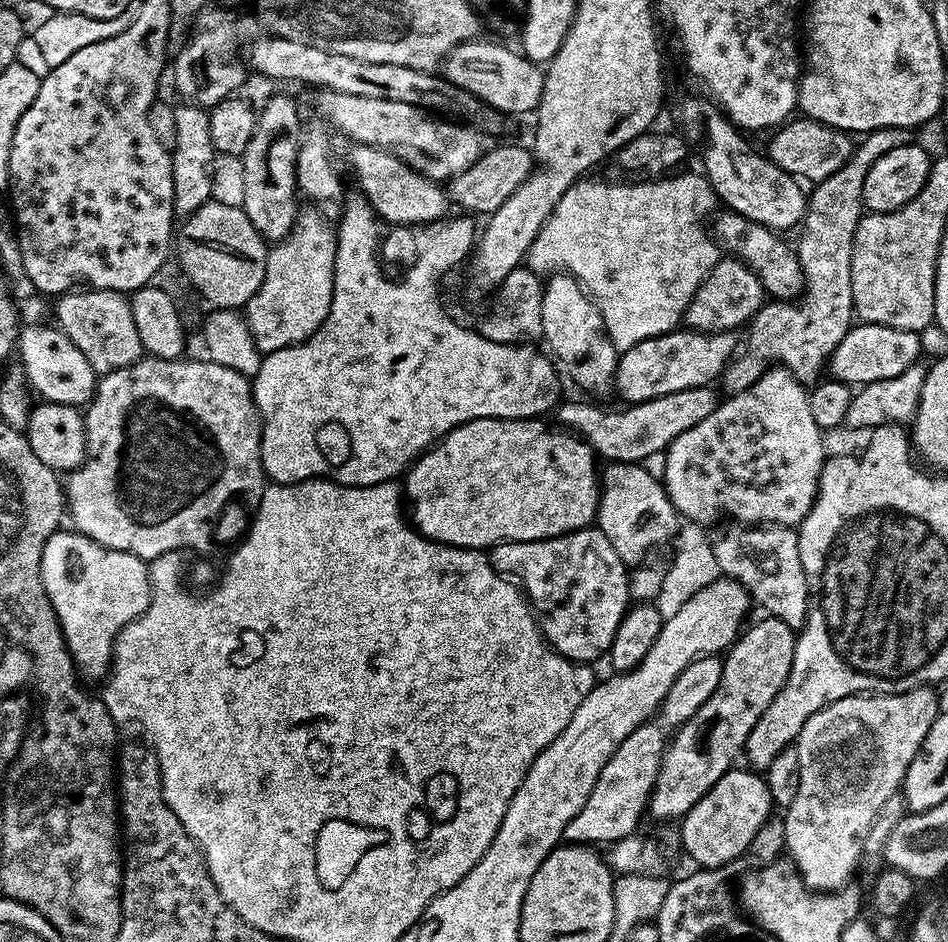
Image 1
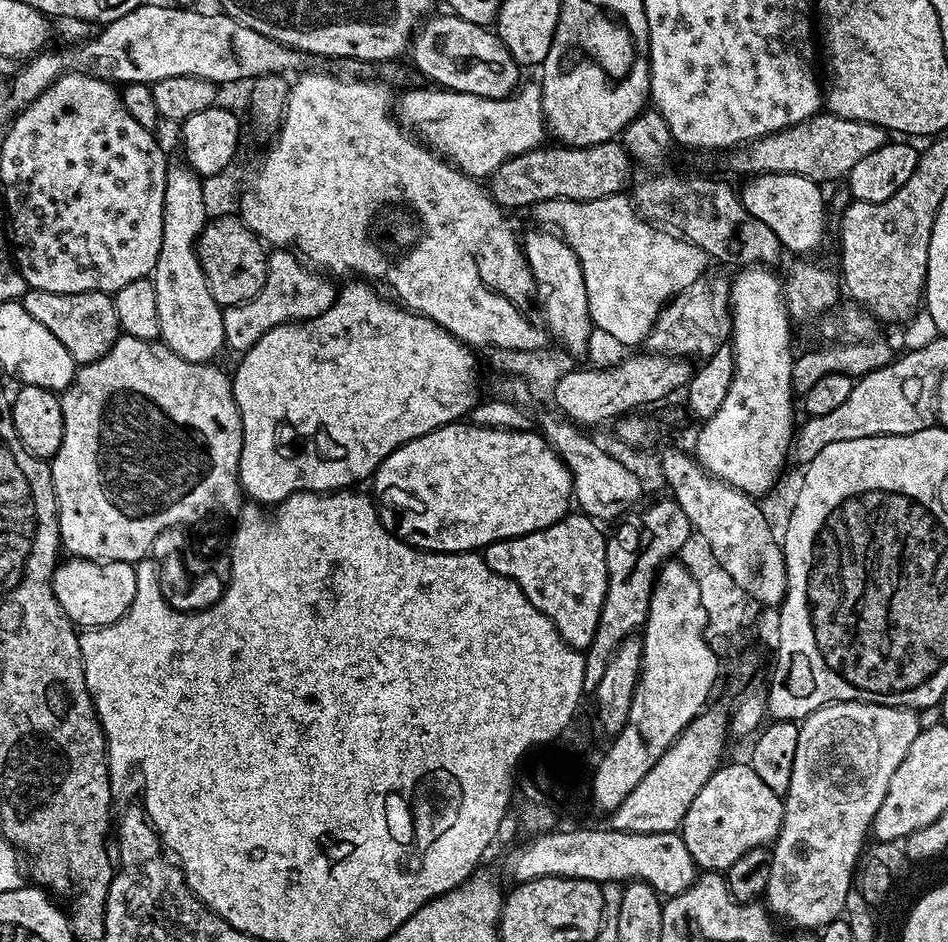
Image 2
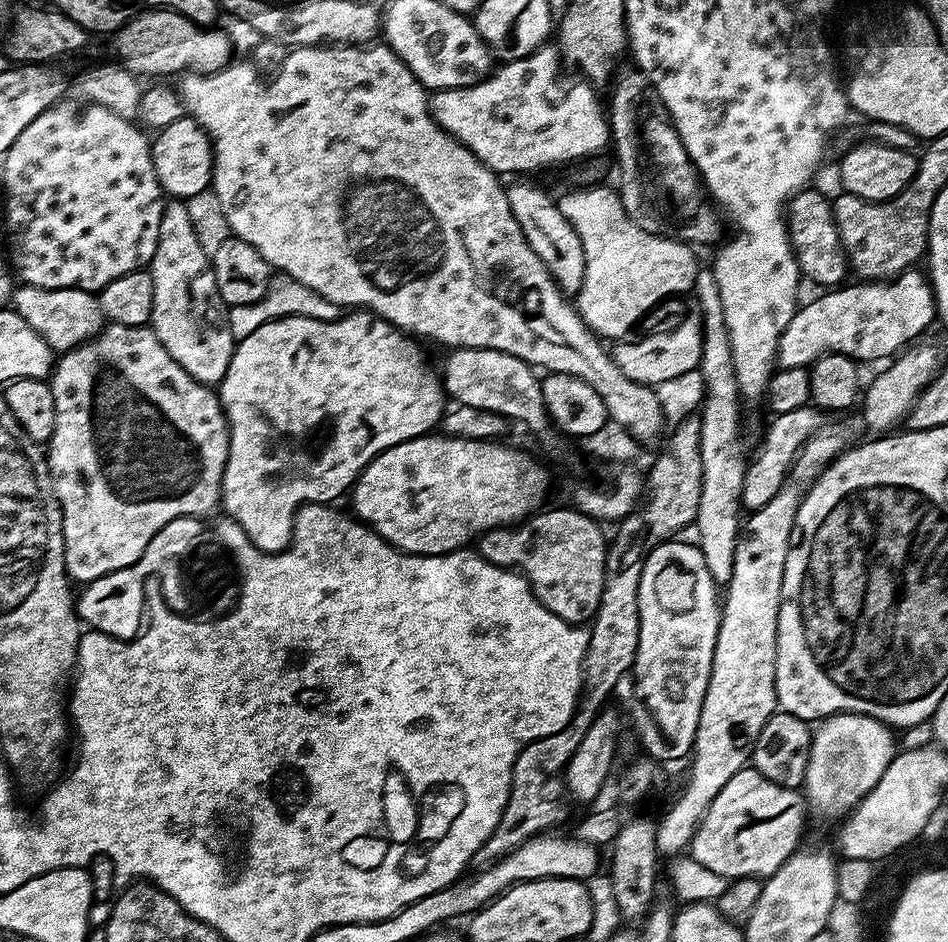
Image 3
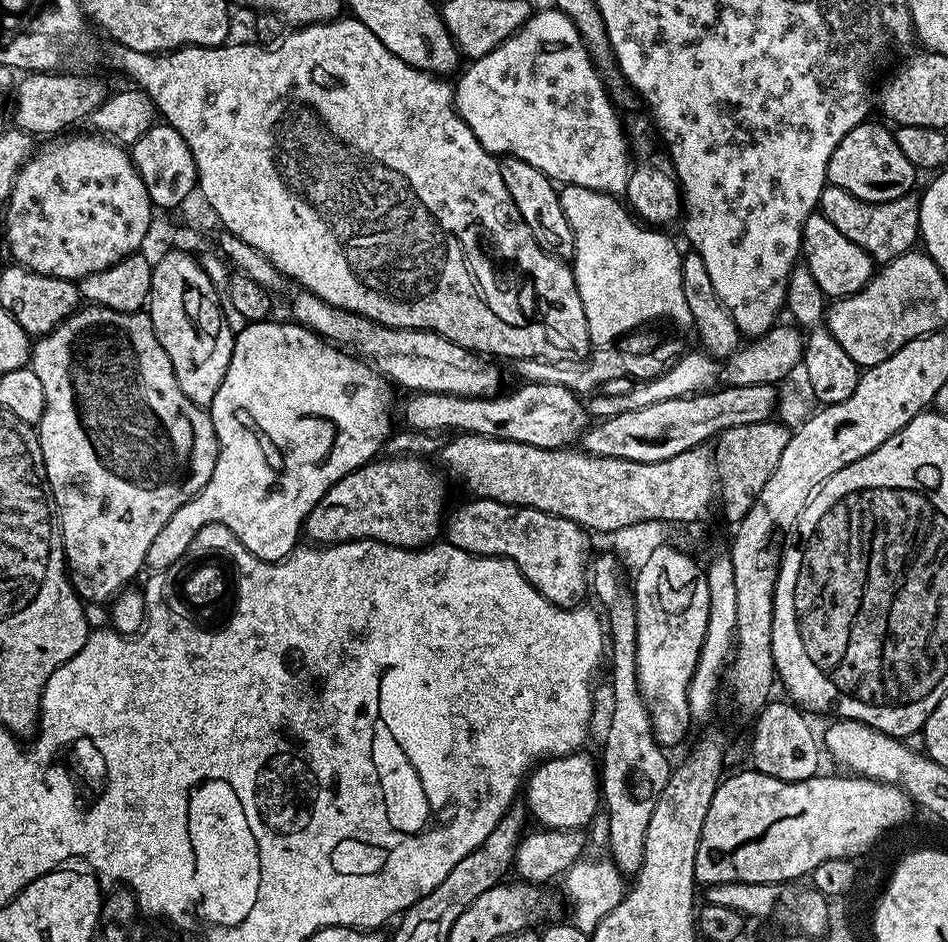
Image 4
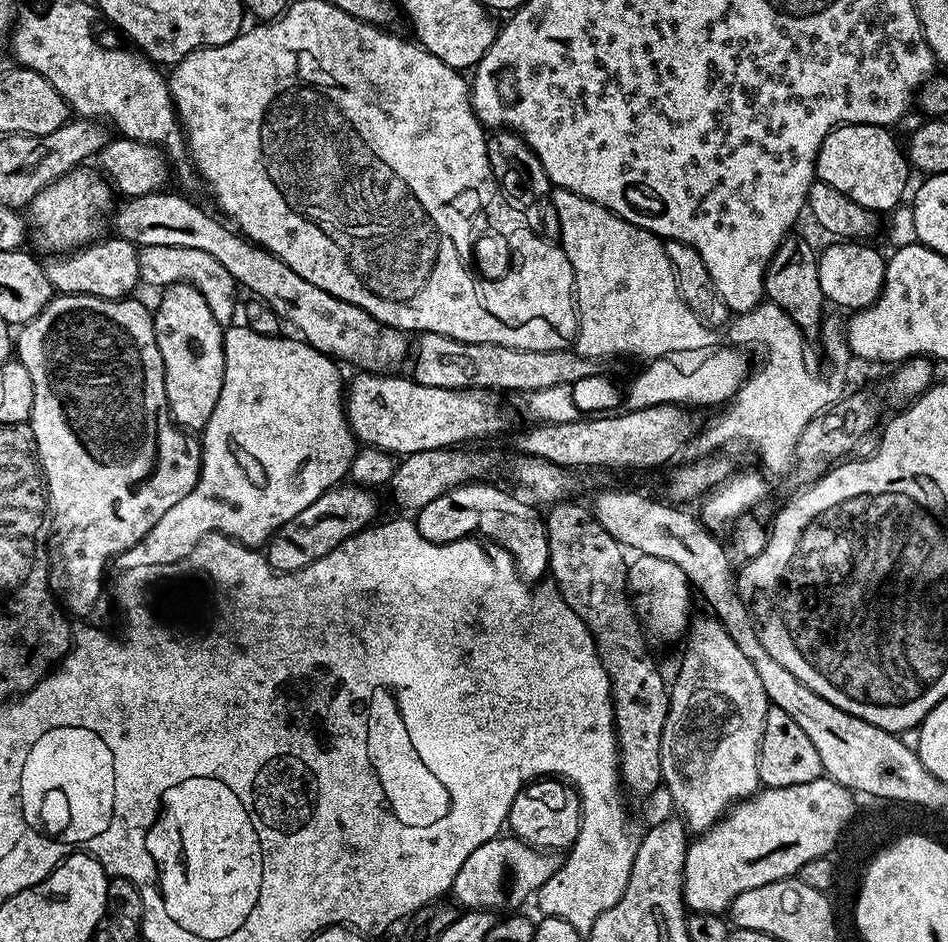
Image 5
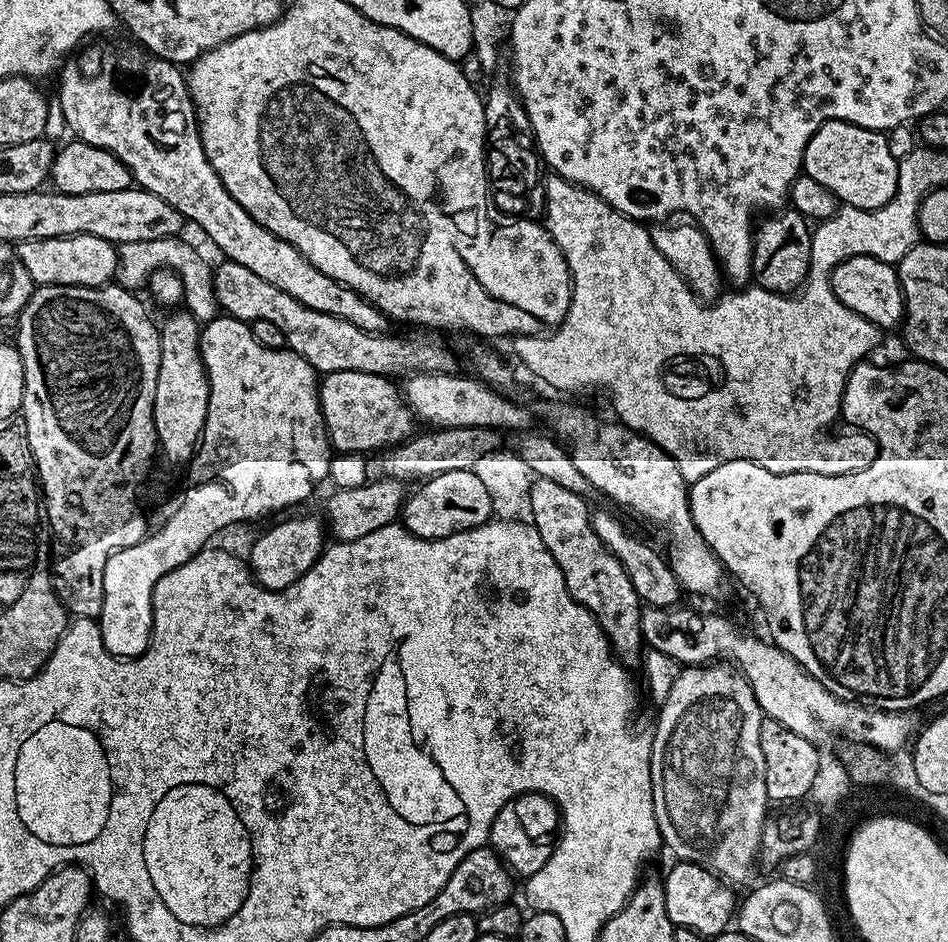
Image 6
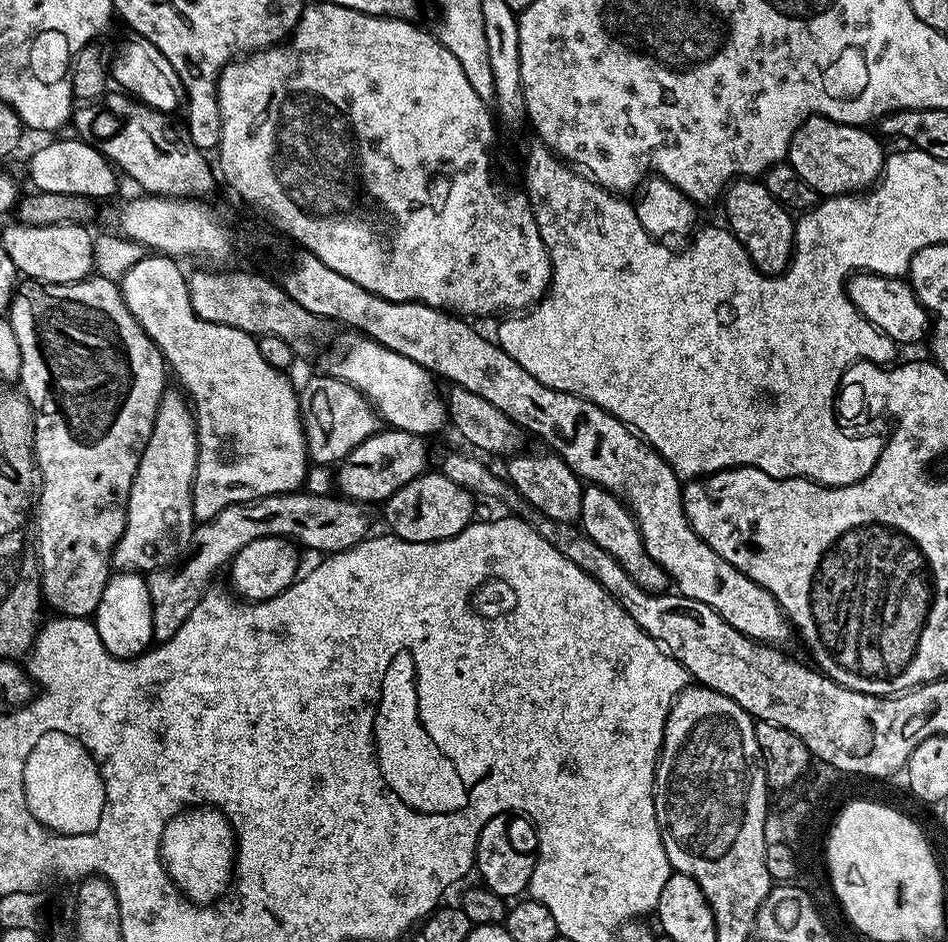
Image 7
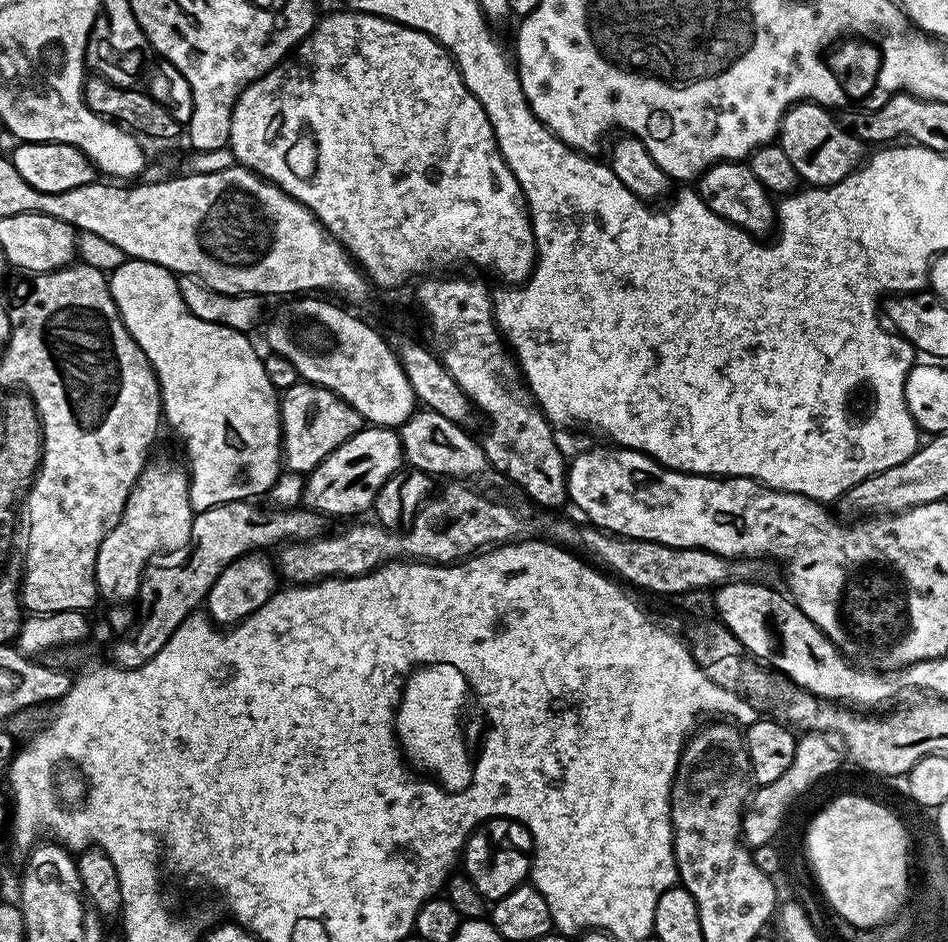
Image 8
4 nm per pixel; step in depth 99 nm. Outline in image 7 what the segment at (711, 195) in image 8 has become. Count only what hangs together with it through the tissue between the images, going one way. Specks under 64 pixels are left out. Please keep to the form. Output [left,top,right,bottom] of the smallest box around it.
[722,179,796,276]

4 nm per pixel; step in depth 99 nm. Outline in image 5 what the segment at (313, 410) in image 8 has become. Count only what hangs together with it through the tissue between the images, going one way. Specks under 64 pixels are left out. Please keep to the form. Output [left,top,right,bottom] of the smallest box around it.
[346,371,513,458]

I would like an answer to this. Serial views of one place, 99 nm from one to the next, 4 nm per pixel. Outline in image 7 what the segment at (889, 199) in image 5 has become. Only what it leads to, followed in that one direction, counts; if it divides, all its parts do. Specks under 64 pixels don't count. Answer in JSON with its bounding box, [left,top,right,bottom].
[787,116,886,197]

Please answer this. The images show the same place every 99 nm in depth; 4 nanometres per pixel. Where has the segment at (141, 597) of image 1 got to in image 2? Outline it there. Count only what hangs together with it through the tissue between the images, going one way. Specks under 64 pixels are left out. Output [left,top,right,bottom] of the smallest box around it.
[52,558,136,630]

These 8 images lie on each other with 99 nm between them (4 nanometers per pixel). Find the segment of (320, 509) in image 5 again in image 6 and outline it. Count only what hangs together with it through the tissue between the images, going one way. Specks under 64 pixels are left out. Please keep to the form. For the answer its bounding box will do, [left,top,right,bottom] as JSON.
[250,515,326,592]

